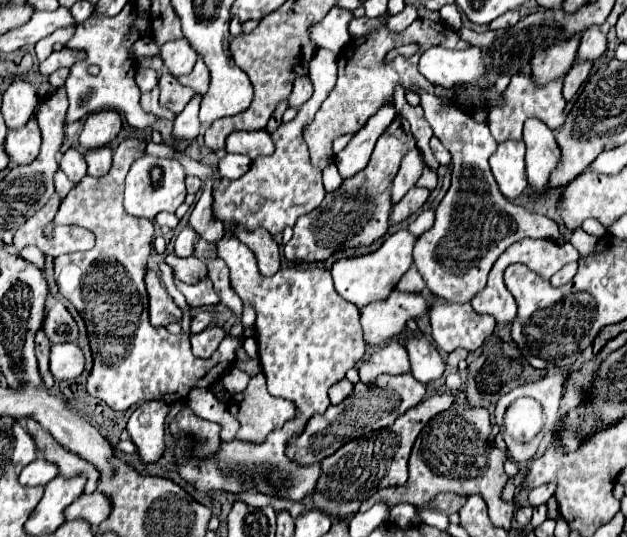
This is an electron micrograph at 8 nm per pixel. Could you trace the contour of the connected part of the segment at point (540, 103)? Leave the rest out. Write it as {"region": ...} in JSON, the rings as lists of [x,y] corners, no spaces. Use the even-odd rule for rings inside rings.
{"region":[[[518,72],[512,76],[506,92],[504,92],[504,106],[494,108],[488,114],[488,128],[494,136],[496,142],[504,142],[504,140],[522,140],[522,126],[526,122],[526,118],[540,118],[548,128],[558,130],[558,126],[562,126],[564,122],[564,106],[566,100],[562,96],[562,78],[550,82],[550,84],[538,84],[534,82],[532,74],[526,72]]]}

